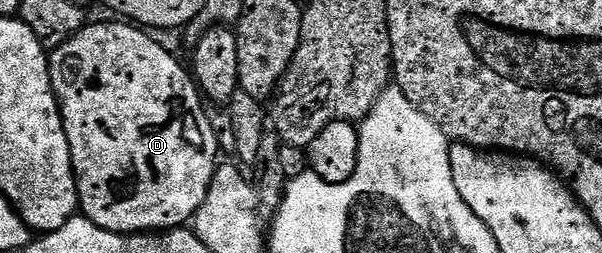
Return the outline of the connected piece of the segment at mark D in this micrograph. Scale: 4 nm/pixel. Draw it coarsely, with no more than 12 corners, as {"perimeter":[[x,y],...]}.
{"perimeter":[[127,21],[54,56],[79,211],[190,224],[221,159],[194,78]]}

